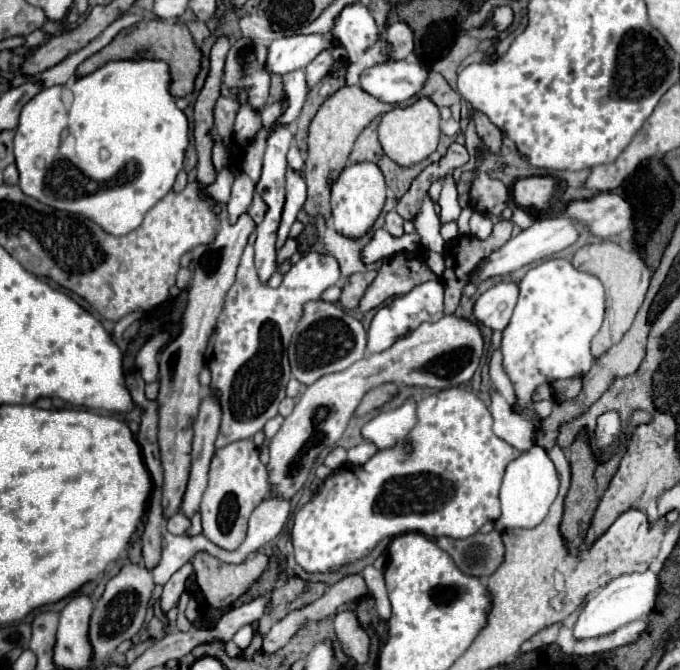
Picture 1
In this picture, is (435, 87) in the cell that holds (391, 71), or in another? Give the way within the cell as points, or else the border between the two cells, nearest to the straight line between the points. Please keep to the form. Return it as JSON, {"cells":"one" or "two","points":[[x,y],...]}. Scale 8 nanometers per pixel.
{"cells":"two","points":[[405,104],[407,101],[409,101],[409,99],[416,97],[422,91],[422,88],[424,88],[426,82],[428,81],[430,70]]}

